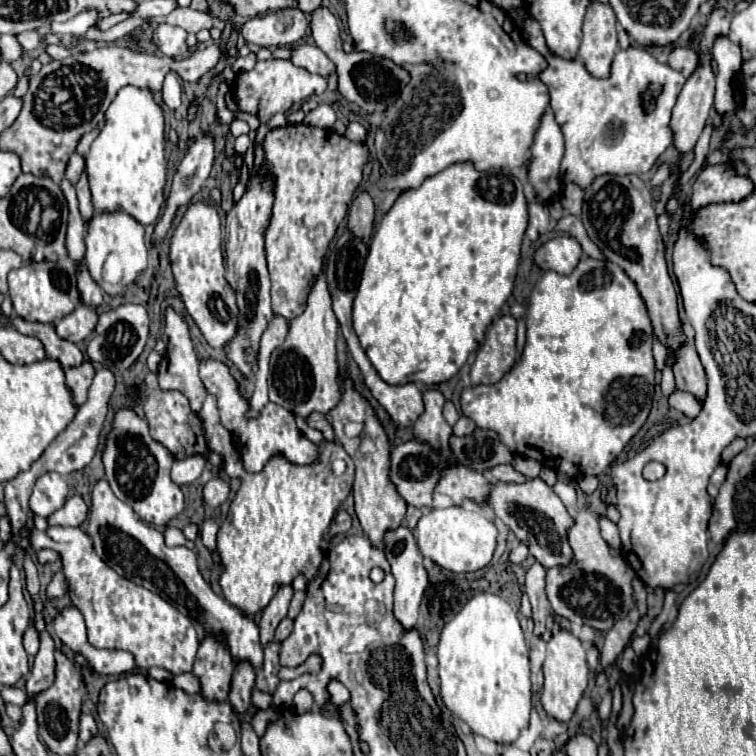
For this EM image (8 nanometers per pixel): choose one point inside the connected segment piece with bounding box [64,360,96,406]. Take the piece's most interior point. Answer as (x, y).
(79, 379)

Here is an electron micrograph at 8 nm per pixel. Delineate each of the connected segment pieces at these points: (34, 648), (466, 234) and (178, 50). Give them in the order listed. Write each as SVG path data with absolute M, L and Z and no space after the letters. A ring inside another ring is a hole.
M34 624L28 626L28 630L24 632L24 648L30 656L36 656L38 652L38 646L40 646L40 636L38 636L38 630L34 628Z
M470 162L452 164L450 168L424 180L420 188L410 188L398 196L398 200L386 212L386 216L380 222L380 228L374 234L374 240L370 244L370 250L368 250L368 256L364 262L360 288L354 298L354 330L358 334L362 348L366 350L372 366L376 368L376 372L380 374L380 378L384 382L388 382L388 384L406 384L406 382L440 384L444 380L450 380L462 368L462 364L468 360L468 356L484 340L486 328L490 326L492 318L500 312L502 304L512 294L516 268L518 268L518 260L520 260L520 246L522 246L526 226L528 226L528 200L524 196L524 184L506 170L478 172L474 168L474 164L470 164Z
M160 24L156 34L154 34L154 42L160 46L160 50L170 56L170 58L184 58L188 56L188 46L186 46L186 30L178 28L178 26L168 26L168 24Z

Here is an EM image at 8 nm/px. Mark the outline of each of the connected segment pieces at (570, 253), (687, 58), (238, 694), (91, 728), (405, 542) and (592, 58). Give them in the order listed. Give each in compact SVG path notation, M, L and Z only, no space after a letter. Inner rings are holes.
M558 236L538 248L534 260L542 270L570 274L582 256L582 246L572 236Z
M674 48L670 52L670 56L668 56L668 64L688 78L698 68L700 56L694 50L690 50L690 48Z
M240 660L236 664L236 670L234 670L234 676L232 676L232 686L230 686L230 704L236 712L244 714L248 710L248 706L252 704L250 702L250 696L252 696L252 688L254 688L254 666L246 660Z
M84 712L84 714L80 716L80 740L86 744L86 740L90 740L90 738L94 738L94 736L98 736L98 726L96 726L94 718Z
M402 522L398 528L386 532L384 536L384 554L392 566L392 574L396 578L396 590L394 590L394 616L404 628L414 628L418 620L418 606L424 596L424 590L428 586L426 570L422 566L422 554L416 546L416 540L412 536L412 530Z
M592 2L588 6L584 26L584 38L580 44L580 60L594 78L610 76L610 64L618 50L616 14L610 6Z

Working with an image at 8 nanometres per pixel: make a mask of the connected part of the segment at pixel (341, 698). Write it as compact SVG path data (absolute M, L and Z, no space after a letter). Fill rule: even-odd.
M330 680L328 682L328 694L330 694L330 702L332 702L332 706L342 706L348 698L350 698L350 694L348 694L348 690L338 682L338 680Z

